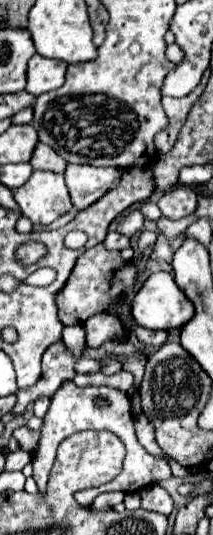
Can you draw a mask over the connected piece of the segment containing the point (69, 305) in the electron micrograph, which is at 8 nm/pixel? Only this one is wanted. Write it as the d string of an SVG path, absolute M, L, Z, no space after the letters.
M96 244L94 248L86 250L78 260L76 266L70 274L70 278L66 280L64 288L58 292L56 296L56 306L58 306L58 318L64 326L78 326L84 324L90 316L96 316L98 312L110 312L112 304L122 300L122 312L118 314L122 326L126 330L130 330L132 334L138 336L138 340L146 346L156 346L160 348L166 340L168 340L168 332L164 330L146 330L140 328L140 324L136 324L130 316L130 304L128 304L128 294L134 292L136 286L136 278L138 278L138 268L134 262L126 262L122 260L120 252L114 250L106 250L104 244Z

